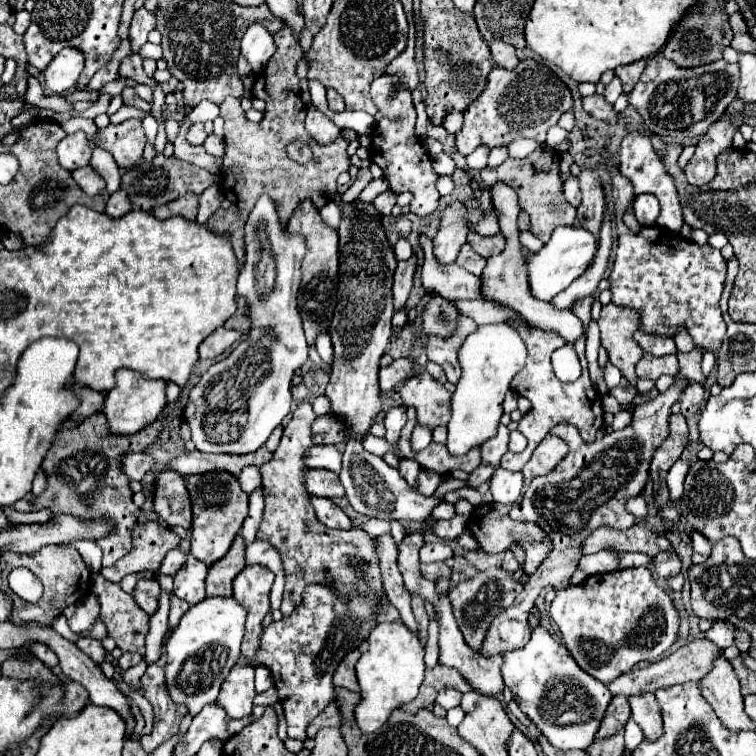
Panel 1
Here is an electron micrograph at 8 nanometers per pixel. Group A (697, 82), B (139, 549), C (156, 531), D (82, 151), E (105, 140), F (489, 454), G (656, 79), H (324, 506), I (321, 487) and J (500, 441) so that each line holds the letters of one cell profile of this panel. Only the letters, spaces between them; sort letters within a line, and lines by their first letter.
A G
B C
D
E
F J
H
I

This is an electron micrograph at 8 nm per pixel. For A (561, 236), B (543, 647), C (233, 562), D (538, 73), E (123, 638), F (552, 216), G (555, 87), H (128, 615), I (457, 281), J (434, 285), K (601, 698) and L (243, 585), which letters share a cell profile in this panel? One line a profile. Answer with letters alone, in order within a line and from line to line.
A
B K
C
D G
E H
F
I J
L

